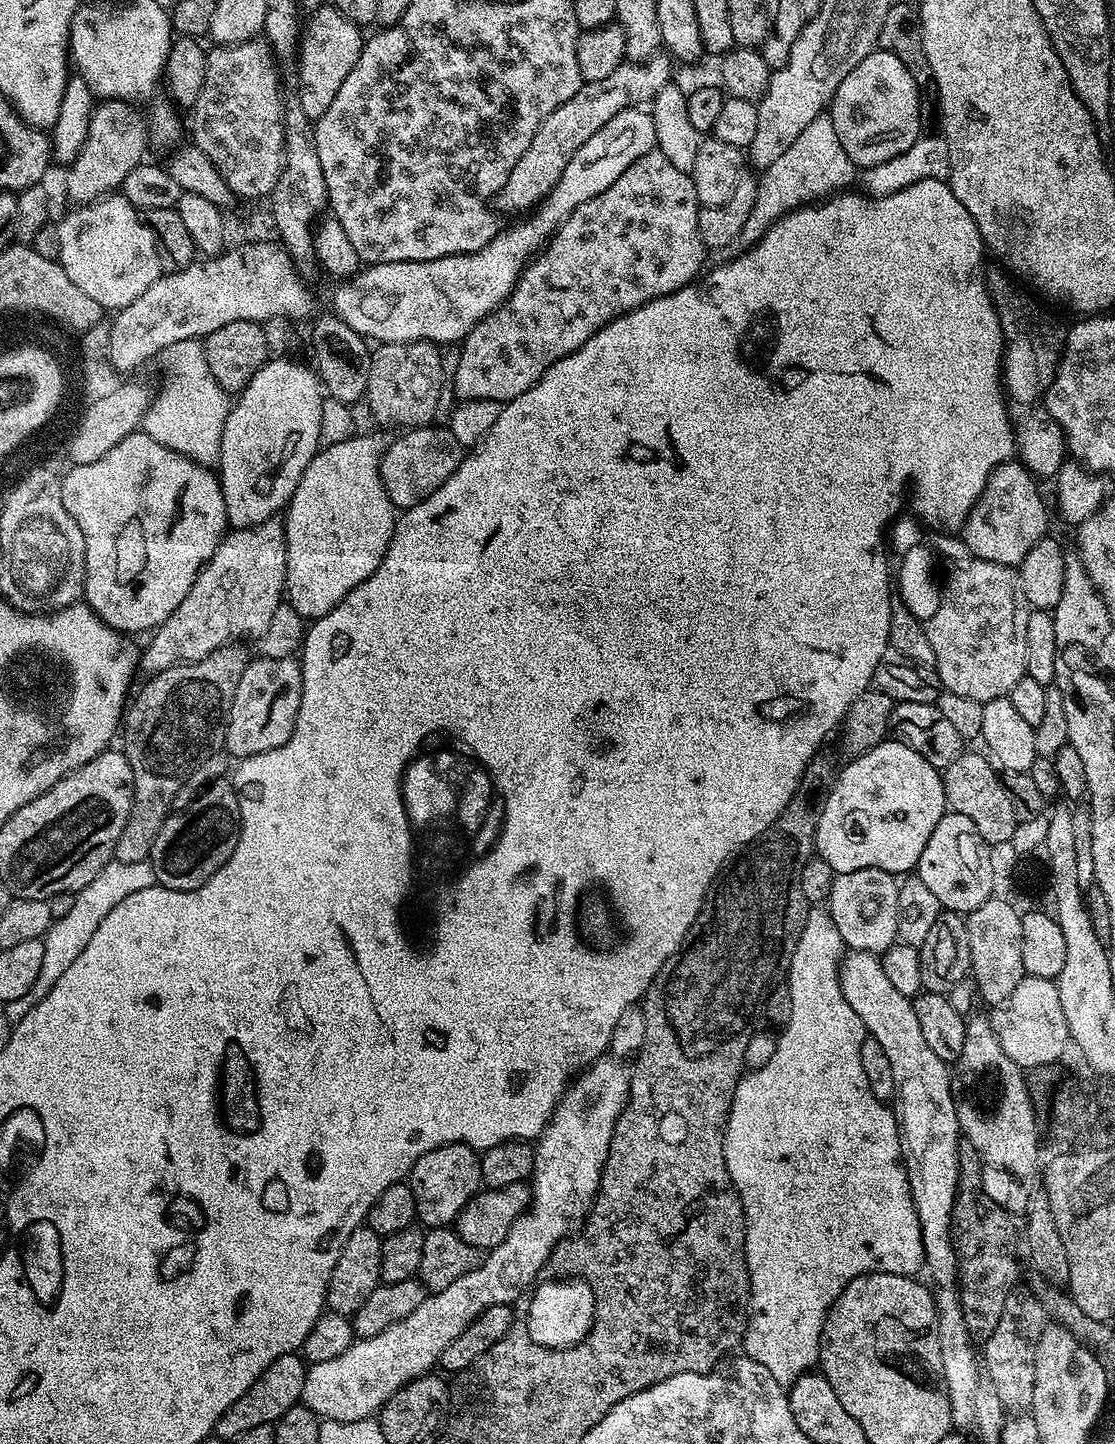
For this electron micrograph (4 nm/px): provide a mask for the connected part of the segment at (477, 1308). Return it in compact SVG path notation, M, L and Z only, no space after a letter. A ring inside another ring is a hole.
M616 1058L595 1060L565 1088L564 1097L556 1104L552 1117L544 1127L544 1133L534 1144L536 1157L530 1177L532 1203L512 1223L506 1238L502 1238L502 1242L498 1242L498 1246L494 1246L485 1255L488 1256L485 1260L483 1257L476 1267L462 1274L462 1278L450 1282L446 1290L425 1295L422 1306L418 1306L414 1314L402 1318L402 1322L394 1322L394 1326L382 1330L382 1334L374 1338L354 1339L352 1345L336 1358L317 1364L309 1363L306 1382L300 1395L304 1407L324 1420L338 1422L358 1422L375 1417L398 1389L419 1376L429 1375L439 1365L446 1346L450 1346L450 1342L454 1342L454 1338L458 1338L458 1334L462 1334L462 1330L466 1330L466 1326L470 1326L470 1322L474 1322L474 1318L478 1318L482 1310L495 1304L515 1305L525 1295L524 1288L531 1289L537 1283L536 1275L543 1273L544 1264L556 1244L583 1225L592 1201L596 1198L596 1192L600 1189L600 1175L606 1162L610 1138L614 1134L616 1120L628 1101L630 1072L620 1064L623 1063Z

